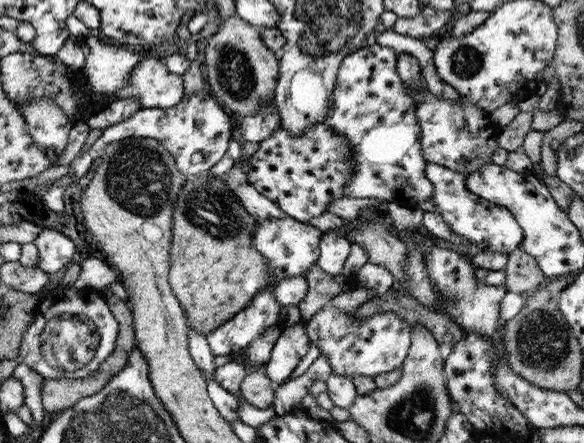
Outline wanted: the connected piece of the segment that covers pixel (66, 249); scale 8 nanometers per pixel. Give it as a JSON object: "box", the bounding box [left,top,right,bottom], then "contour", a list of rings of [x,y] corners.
{"box":[33,227,76,275],"contour":[[[44,227],[38,233],[33,244],[38,250],[38,261],[34,267],[40,268],[47,275],[67,265],[76,251],[68,236],[59,229],[49,227]]]}

